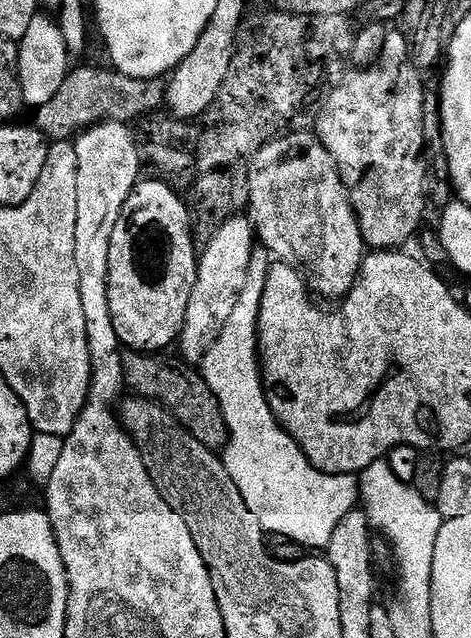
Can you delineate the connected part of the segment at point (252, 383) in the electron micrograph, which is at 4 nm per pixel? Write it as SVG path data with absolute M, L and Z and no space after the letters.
M255 247L244 290L240 290L240 298L236 298L236 307L228 322L224 322L220 338L203 358L200 371L218 396L230 431L230 439L220 456L221 462L240 490L248 510L256 514L263 533L270 535L271 532L310 548L314 536L328 538L336 526L340 526L344 504L350 498L355 477L350 474L337 476L313 468L300 445L278 423L266 401L258 354L258 315L271 263L266 249Z

